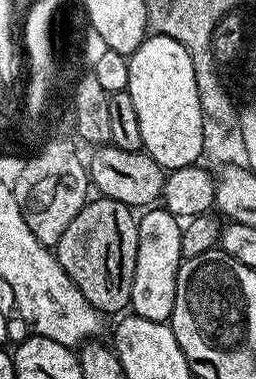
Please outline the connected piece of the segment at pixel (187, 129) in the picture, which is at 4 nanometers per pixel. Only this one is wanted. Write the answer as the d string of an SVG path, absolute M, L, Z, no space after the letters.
M147 35L141 46L128 58L128 86L125 92L136 106L136 119L140 122L140 138L146 154L165 170L197 165L203 159L204 124L207 117L200 106L200 94L196 90L196 70L192 70L192 58L176 38Z

